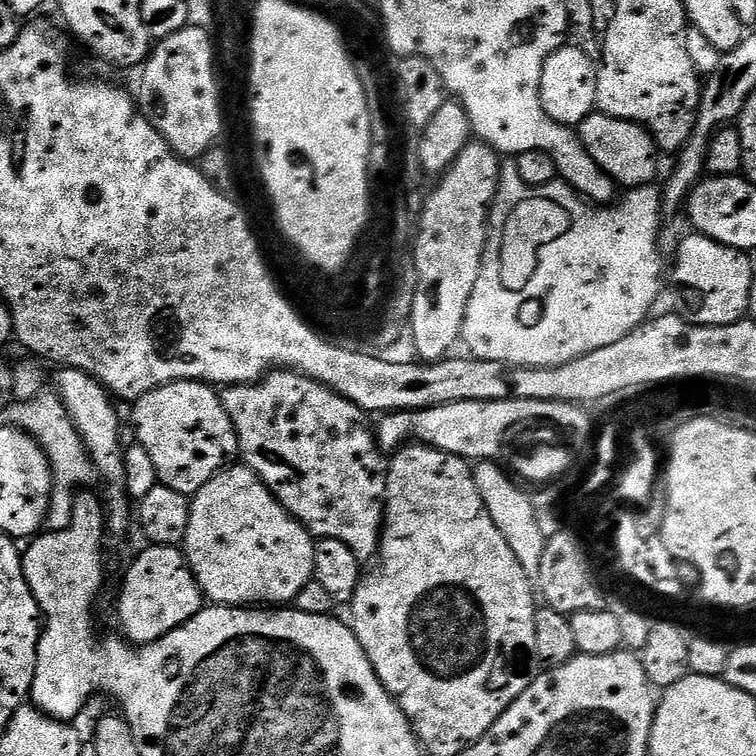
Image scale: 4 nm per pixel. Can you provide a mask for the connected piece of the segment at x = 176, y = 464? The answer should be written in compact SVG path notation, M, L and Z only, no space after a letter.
M179 380L150 390L150 394L135 401L133 408L136 408L132 412L132 420L136 423L136 436L156 471L155 479L170 486L170 490L178 490L183 496L191 498L217 472L224 471L239 457L240 443L234 430L234 422L230 422L230 414L226 414L224 403L220 401L220 392L213 385L201 384L199 380Z

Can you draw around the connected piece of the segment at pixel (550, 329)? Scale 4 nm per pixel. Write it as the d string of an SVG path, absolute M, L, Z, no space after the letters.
M514 162L505 163L500 169L500 185L492 199L488 217L488 245L484 248L482 270L474 286L474 294L470 294L470 302L466 306L462 340L465 345L468 343L468 348L472 351L469 353L477 360L493 360L509 366L553 368L602 346L610 346L610 342L618 342L618 338L626 338L626 334L630 334L638 325L649 319L651 312L648 311L655 306L664 280L666 284L666 256L660 249L660 225L665 219L664 198L659 187L629 188L611 206L593 206L563 182L532 188L526 182L522 182L518 166Z

